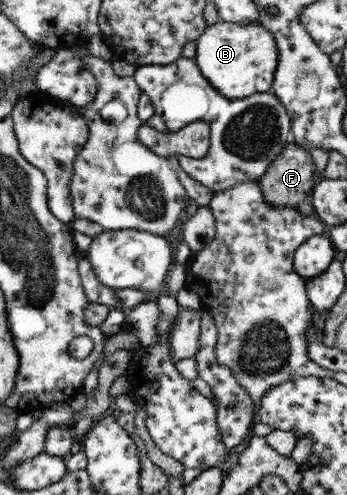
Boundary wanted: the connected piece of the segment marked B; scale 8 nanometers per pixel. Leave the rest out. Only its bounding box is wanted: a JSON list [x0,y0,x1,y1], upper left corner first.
[196,21,278,100]

